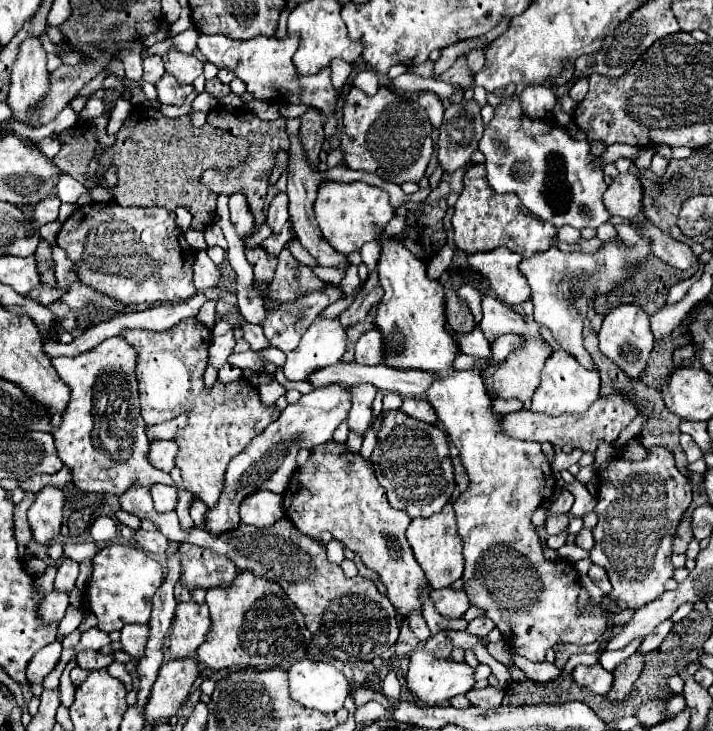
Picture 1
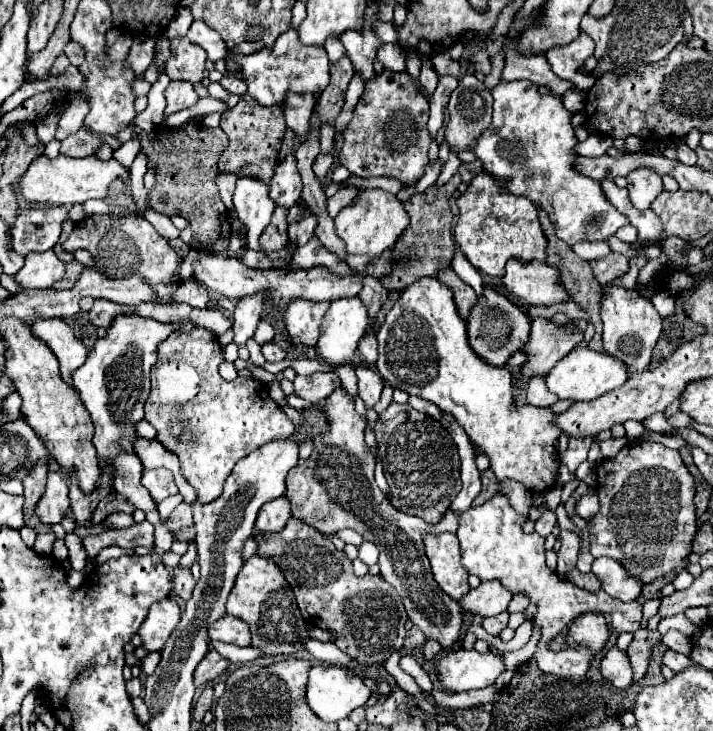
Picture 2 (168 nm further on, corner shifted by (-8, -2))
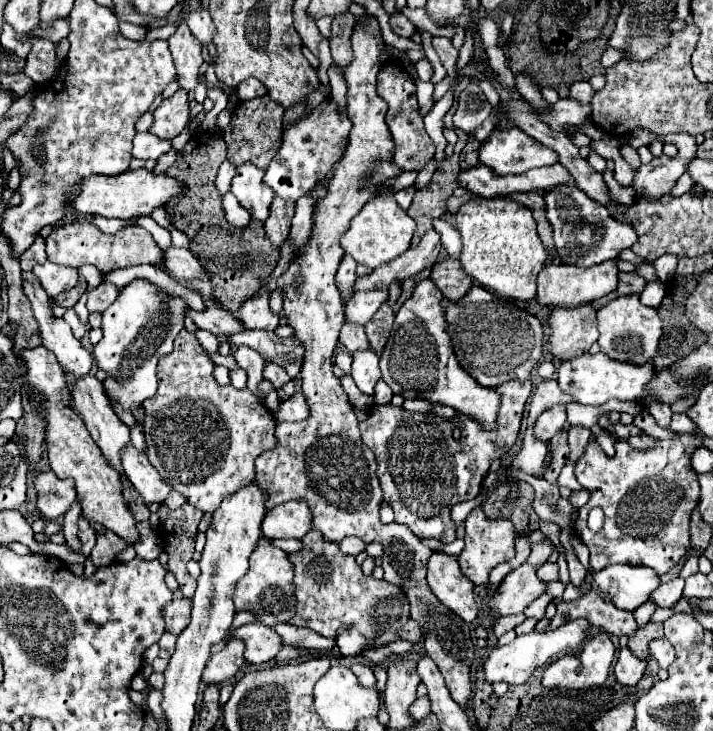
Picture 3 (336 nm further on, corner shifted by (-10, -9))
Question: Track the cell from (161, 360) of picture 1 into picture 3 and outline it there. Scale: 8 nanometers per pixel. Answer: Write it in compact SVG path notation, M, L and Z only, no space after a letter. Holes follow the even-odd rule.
M182 329L174 341L174 351L158 361L158 391L152 399L144 401L144 439L146 457L158 469L160 477L174 491L182 493L188 503L200 511L214 511L230 495L242 489L242 485L254 483L254 461L260 453L276 447L274 415L260 405L254 393L248 389L234 389L232 385L218 385L212 377L212 361L200 347L196 337Z

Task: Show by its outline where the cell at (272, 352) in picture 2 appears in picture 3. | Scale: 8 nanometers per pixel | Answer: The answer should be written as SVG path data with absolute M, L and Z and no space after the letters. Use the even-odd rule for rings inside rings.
M268 363L264 367L264 379L268 379L274 385L276 391L280 391L290 381L290 377L286 375L286 371L280 365L274 365L274 363Z

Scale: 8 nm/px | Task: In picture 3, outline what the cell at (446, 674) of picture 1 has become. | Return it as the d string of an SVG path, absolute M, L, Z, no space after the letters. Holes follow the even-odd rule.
M574 619L558 629L546 629L546 631L530 631L526 635L518 635L512 643L504 645L504 647L496 647L490 657L484 661L484 673L486 673L486 681L490 683L498 683L498 681L506 681L510 685L518 685L524 683L536 667L542 667L548 659L552 659L558 653L576 653L578 647L588 639L588 631L590 631L590 621L588 619Z

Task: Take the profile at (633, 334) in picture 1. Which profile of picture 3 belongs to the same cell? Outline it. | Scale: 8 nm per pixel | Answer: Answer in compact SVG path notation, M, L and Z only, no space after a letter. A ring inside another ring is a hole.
M624 295L598 309L598 331L600 337L596 343L600 345L602 353L616 361L642 365L646 361L652 361L658 347L658 339L662 335L662 325L654 307L642 305L638 295Z

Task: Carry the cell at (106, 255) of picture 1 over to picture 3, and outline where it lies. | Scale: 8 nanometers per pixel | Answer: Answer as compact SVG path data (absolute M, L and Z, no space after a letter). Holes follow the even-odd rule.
M82 221L82 223L66 223L60 227L54 227L54 231L46 239L46 253L52 263L58 265L70 265L80 267L84 263L96 265L102 273L110 273L114 269L130 267L130 265L158 265L162 263L162 249L156 245L152 235L142 227L126 227L118 231L116 235L106 235L98 227Z

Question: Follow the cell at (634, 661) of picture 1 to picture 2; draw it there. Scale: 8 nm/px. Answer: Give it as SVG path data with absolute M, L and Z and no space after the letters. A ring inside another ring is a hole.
M640 628L640 630L634 632L634 640L626 650L626 654L630 658L630 664L632 664L632 670L634 670L634 680L632 682L638 682L638 680L644 678L644 674L648 672L648 666L650 666L652 648L660 640L662 640L662 636L660 636L658 630Z

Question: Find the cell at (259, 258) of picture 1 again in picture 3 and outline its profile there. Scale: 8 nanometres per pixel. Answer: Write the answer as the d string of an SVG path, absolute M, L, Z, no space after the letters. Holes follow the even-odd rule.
M274 197L272 205L270 205L270 217L266 219L264 227L266 227L266 235L270 237L270 241L278 247L282 245L282 241L286 241L286 237L290 233L294 205L296 205L294 201L286 201L280 197Z

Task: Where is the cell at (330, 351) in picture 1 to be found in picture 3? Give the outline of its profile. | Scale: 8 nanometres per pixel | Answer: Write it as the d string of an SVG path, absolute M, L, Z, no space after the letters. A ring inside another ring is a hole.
M370 289L362 293L354 293L354 297L346 303L346 321L366 325L370 317L378 311L378 305L388 301L388 289Z

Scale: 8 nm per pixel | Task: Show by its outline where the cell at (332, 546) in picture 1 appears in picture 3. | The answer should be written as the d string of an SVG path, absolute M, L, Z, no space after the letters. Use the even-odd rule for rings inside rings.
M346 537L339 543L339 547L345 555L357 556L365 550L366 544L357 537Z

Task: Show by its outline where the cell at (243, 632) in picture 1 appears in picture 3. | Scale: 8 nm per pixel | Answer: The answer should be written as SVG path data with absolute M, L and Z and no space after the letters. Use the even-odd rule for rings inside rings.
M260 535L260 541L250 555L250 569L238 581L234 589L234 605L236 611L250 611L256 619L268 627L276 623L288 623L290 617L296 613L296 597L294 597L294 565L288 559L288 553L274 547L270 537Z

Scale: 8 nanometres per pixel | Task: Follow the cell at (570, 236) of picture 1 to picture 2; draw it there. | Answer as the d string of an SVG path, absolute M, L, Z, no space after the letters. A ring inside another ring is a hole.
M578 242L576 246L572 246L572 250L584 260L596 260L610 252L606 242Z

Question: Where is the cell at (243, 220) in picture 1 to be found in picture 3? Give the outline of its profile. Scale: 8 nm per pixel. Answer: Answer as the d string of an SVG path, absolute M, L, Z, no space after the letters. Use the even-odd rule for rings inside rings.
M246 163L236 169L236 175L232 179L232 193L238 197L240 205L258 221L266 221L270 213L270 203L274 199L274 191L264 185L262 177L262 169Z

